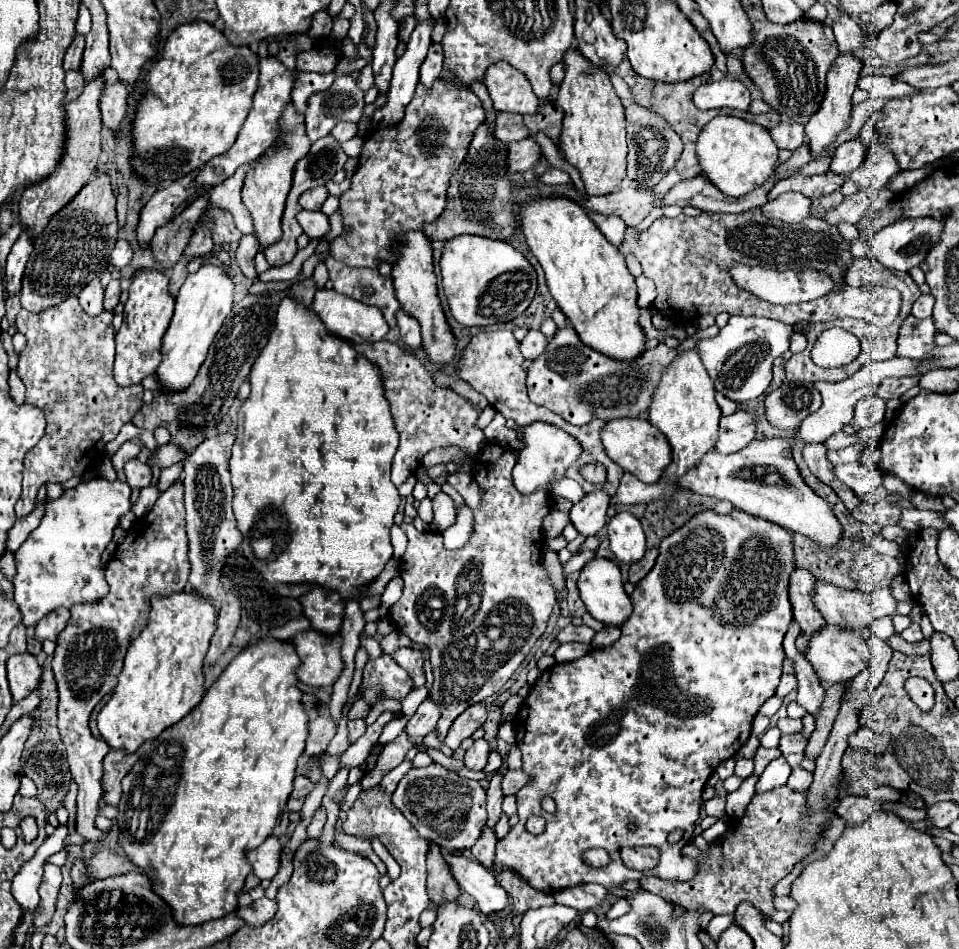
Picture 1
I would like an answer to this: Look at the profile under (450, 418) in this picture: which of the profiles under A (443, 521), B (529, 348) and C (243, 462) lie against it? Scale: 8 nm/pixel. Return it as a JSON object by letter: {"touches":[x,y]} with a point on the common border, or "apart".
{"A":"apart","B":"apart","C":{"touches":[389,408]}}

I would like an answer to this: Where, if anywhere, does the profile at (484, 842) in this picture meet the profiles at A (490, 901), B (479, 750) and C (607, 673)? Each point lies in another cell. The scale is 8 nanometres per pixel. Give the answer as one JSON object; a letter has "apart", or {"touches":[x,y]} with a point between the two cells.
{"A":{"touches":[482,864]},"B":"apart","C":{"touches":[494,854]}}

